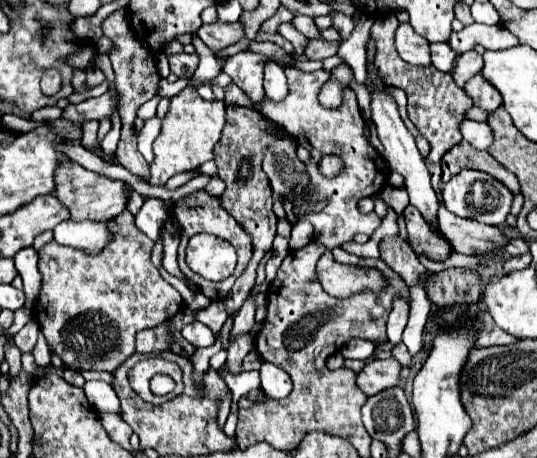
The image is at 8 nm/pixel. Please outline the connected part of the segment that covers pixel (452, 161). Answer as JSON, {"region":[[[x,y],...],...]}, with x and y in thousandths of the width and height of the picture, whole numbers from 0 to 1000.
{"region":[[[860,308],[845,317],[827,343],[823,343],[823,395],[834,400],[853,373],[860,369],[890,369],[920,382],[927,395],[935,395],[953,421],[965,421],[965,391],[953,373],[935,365],[909,330],[890,330],[875,312]]]}

